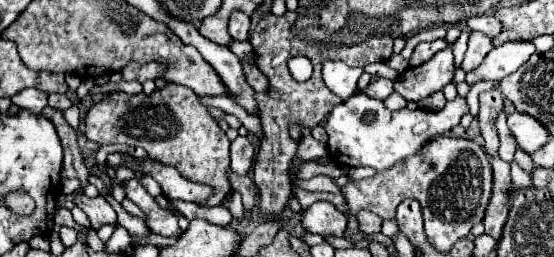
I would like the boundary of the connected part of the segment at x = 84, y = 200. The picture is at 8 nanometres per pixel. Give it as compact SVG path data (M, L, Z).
M79 193L79 195L75 195L73 201L75 201L77 207L81 207L81 209L87 213L93 229L99 229L99 227L105 225L105 223L117 225L117 223L115 223L115 211L113 211L113 207L111 207L103 197L93 197L93 199L89 199L87 195Z

